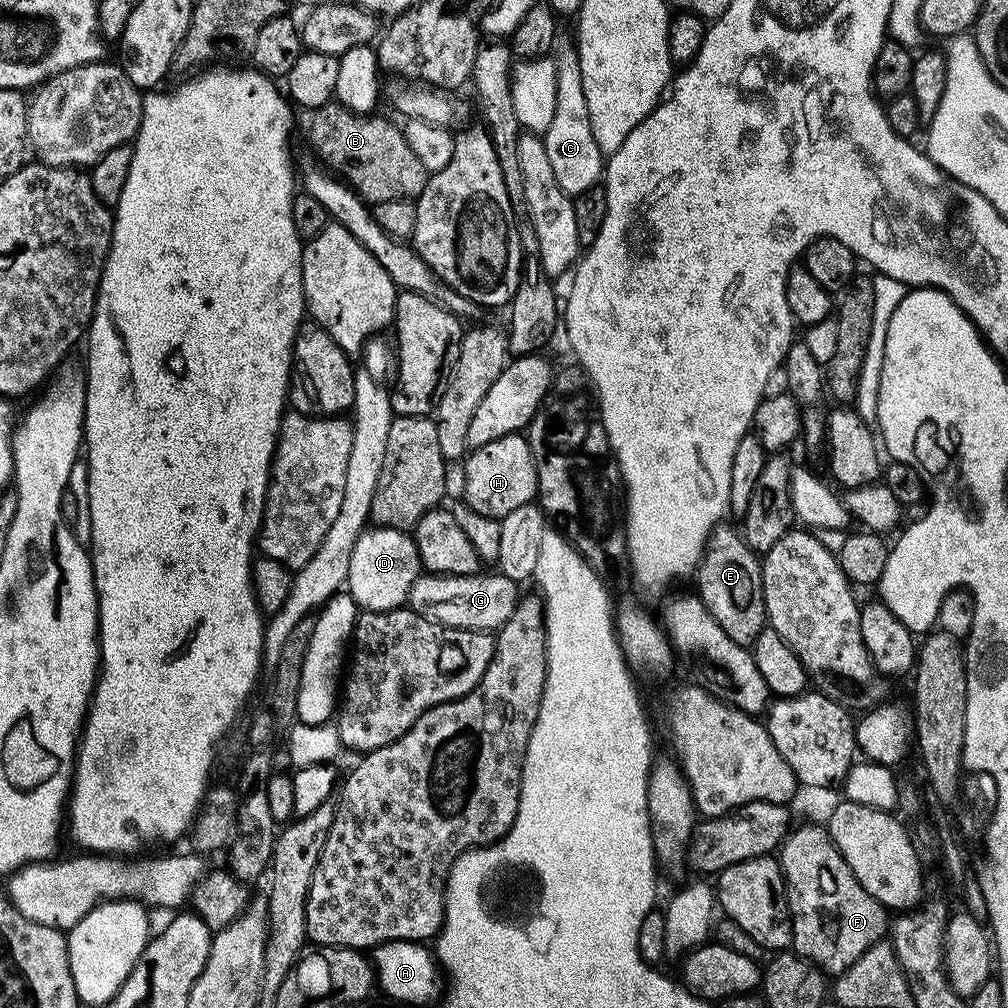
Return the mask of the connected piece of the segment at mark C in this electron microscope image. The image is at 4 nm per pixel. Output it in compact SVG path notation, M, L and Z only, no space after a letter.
M568 46L557 51L555 78L554 118L543 133L546 154L554 171L554 178L565 193L577 196L593 187L603 175L604 153L598 150L590 127L590 112L587 109L586 94L582 87L581 62L575 47Z

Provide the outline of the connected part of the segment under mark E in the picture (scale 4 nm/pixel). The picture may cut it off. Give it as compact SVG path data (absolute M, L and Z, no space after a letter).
M728 523L716 524L708 535L704 556L694 573L694 592L706 610L710 610L714 622L718 622L718 626L722 626L722 630L726 630L734 642L751 646L768 622L760 569L762 560L744 543L741 529Z

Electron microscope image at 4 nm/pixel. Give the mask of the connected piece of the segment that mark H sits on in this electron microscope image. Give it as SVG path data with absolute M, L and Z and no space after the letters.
M523 435L503 436L494 442L486 442L486 446L473 448L467 453L463 464L462 500L472 510L478 510L478 514L501 521L506 514L510 514L510 510L518 510L518 506L526 506L537 499L536 458L532 445Z

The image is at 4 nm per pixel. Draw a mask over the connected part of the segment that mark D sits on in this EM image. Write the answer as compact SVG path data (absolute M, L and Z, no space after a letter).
M369 527L360 535L350 558L350 574L346 591L354 598L357 609L385 612L407 605L414 582L422 574L415 539L396 528Z

